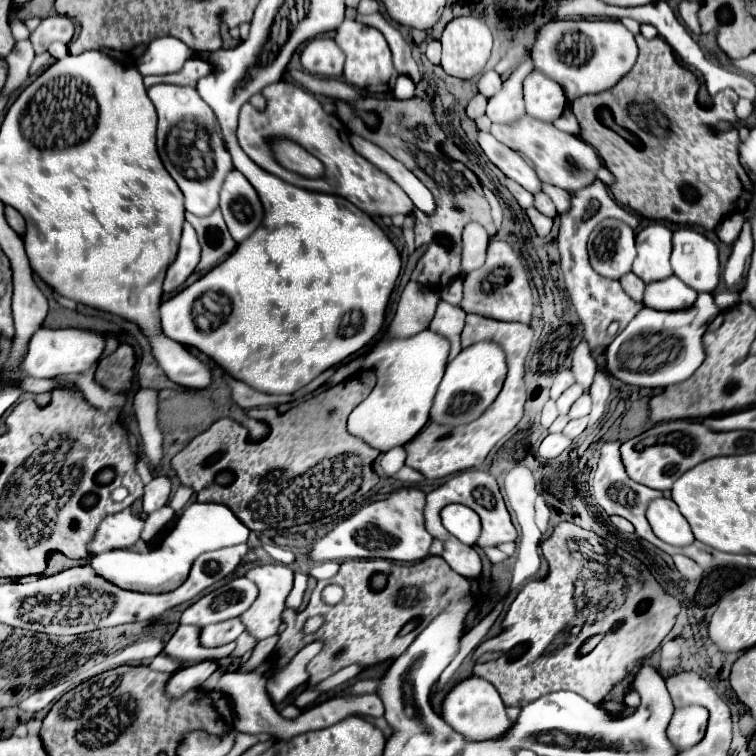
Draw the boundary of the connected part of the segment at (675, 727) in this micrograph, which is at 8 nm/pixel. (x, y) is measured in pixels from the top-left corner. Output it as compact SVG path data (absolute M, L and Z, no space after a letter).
M682 706L674 710L668 726L668 738L678 748L678 752L688 750L704 738L708 722L708 710L702 706Z

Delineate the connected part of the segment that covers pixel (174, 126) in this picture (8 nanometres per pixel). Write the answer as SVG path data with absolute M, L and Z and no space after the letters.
M156 84L148 88L148 96L158 112L158 154L184 192L186 210L196 216L210 216L218 208L218 194L226 174L234 170L212 108L190 86Z

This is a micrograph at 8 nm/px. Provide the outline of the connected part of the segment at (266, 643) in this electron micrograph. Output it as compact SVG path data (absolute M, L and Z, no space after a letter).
M270 636L270 638L266 638L266 640L260 640L258 646L254 648L250 660L248 660L238 671L248 672L248 670L254 670L258 664L262 664L262 660L266 660L266 658L272 654L276 642L278 642L278 636Z

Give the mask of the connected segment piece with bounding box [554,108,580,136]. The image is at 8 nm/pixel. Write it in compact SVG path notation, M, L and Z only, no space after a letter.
M566 108L564 114L562 114L558 120L554 120L554 126L556 126L558 130L568 132L568 134L574 134L574 136L580 132L580 124L578 124L578 120L576 120L576 116L572 114L570 108Z

